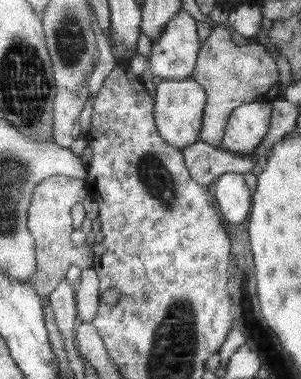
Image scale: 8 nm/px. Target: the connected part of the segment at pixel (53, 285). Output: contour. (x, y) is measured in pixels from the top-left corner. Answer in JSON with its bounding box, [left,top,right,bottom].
[28,175,94,298]

